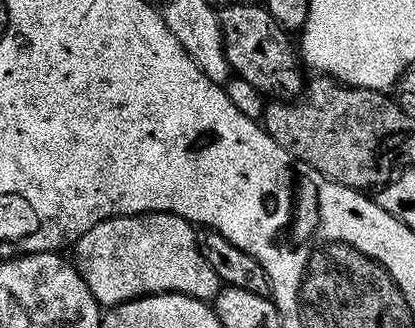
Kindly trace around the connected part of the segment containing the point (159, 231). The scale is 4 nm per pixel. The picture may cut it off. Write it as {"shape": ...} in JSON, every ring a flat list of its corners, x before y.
{"shape":[[122,215,91,229,75,244,77,272,102,308,112,309,151,295,186,295,212,304,223,290,219,273,203,257,194,224,178,215]]}

